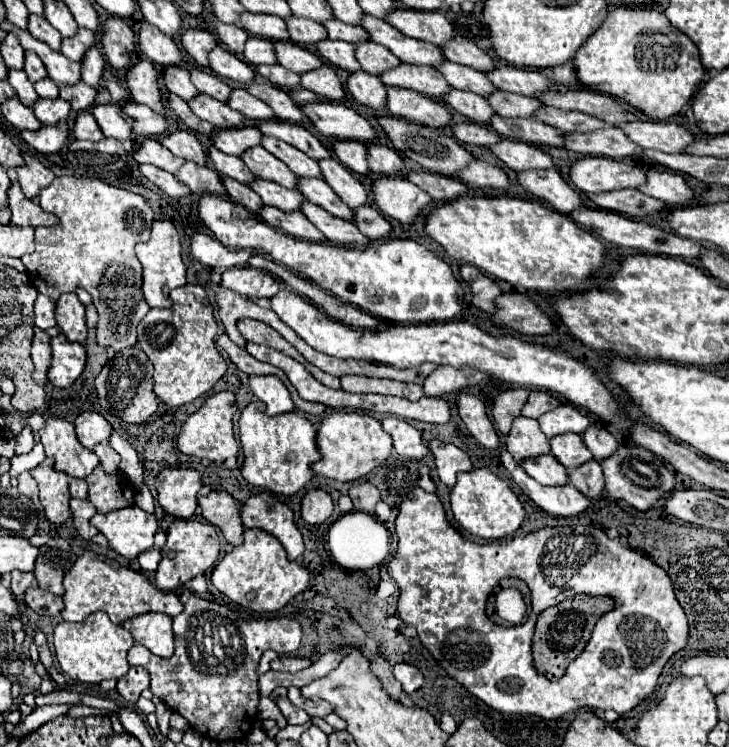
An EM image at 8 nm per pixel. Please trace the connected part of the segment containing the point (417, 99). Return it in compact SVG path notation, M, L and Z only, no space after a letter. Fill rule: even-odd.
M387 87L387 109L391 115L437 129L447 127L451 123L451 113L443 103L413 89Z

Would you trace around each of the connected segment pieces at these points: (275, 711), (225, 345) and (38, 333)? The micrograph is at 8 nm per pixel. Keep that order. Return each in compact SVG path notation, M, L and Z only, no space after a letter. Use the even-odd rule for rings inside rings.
M261 697L258 706L258 716L260 719L275 719L279 728L284 728L288 723L283 717L280 709L269 697Z
M225 333L217 339L217 345L219 345L219 349L225 351L225 353L229 355L229 359L231 359L243 373L247 373L247 375L277 375L281 381L287 379L287 375L285 375L281 369L277 369L277 367L273 367L273 365L265 365L265 363L253 359L243 347L235 345Z
M39 327L33 329L33 347L31 347L31 357L35 363L35 369L39 373L47 373L49 363L51 363L51 347L49 347L49 335L41 331Z

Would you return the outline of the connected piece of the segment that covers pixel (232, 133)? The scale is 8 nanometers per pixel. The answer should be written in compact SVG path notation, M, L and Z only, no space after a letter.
M231 127L231 129L221 129L215 131L211 137L213 145L217 149L221 149L227 155L241 155L245 149L259 145L261 141L261 131L257 131L257 127Z

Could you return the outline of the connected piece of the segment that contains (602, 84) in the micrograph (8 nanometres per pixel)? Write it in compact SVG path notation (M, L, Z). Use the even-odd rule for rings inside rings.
M613 9L603 25L583 43L575 59L577 77L591 91L617 97L655 121L677 115L705 77L695 43L659 11Z

